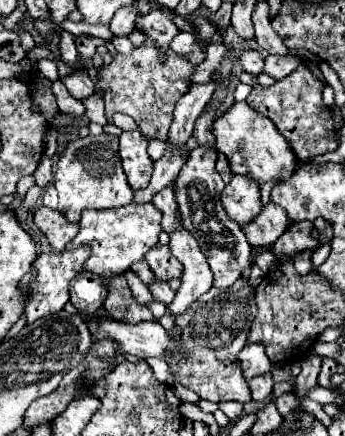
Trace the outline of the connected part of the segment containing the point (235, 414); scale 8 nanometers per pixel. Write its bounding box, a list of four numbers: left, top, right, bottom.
[219,402,243,420]

